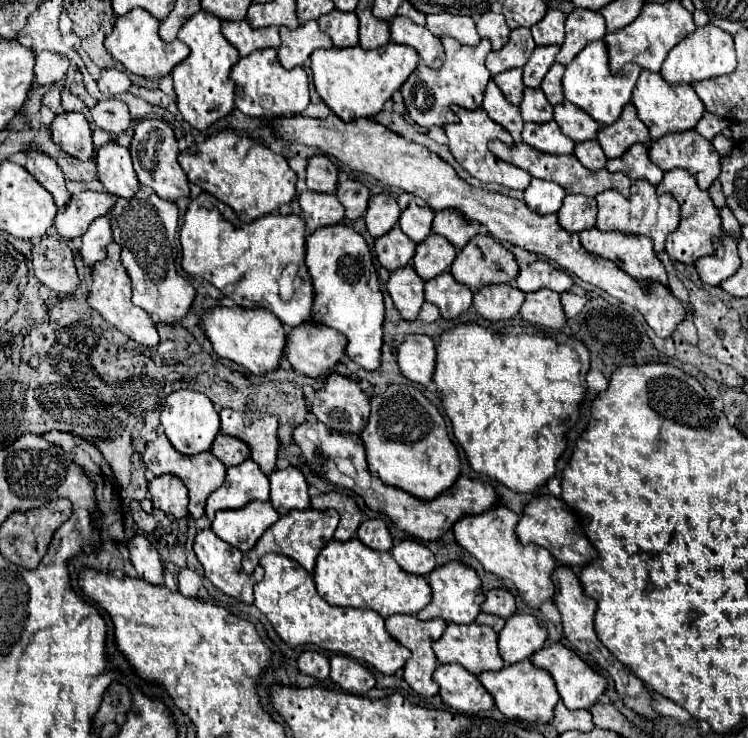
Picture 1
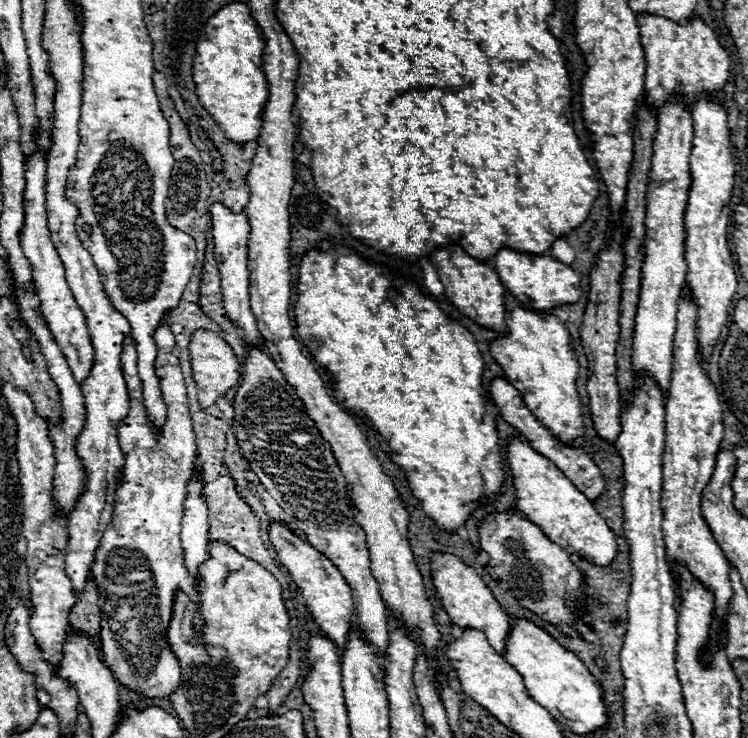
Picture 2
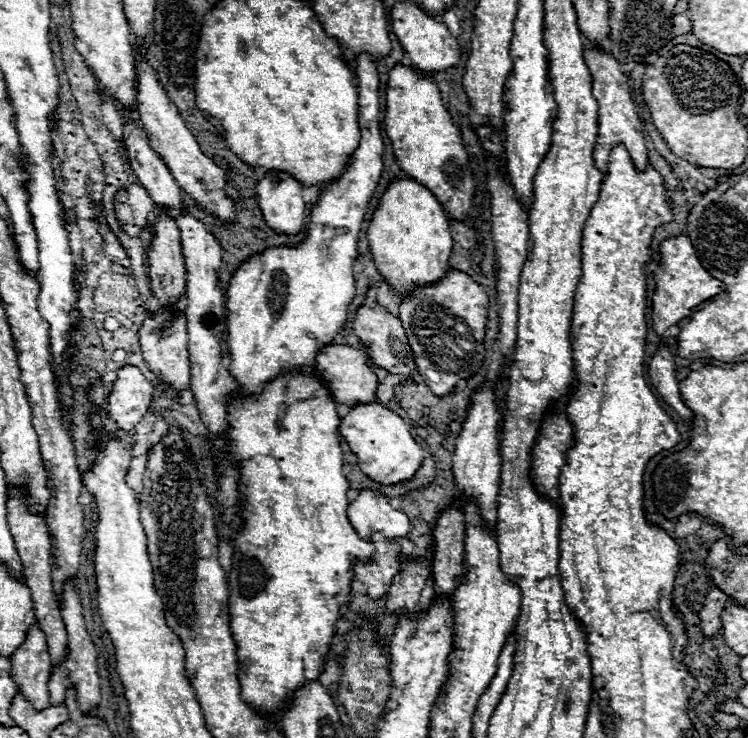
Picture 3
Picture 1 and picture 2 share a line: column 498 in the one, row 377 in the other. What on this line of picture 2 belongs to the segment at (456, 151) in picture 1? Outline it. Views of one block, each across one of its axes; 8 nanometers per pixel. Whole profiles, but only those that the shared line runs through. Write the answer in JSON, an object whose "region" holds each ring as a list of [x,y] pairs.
{"region":[[[162,324],[156,334],[158,344],[158,358],[156,358],[156,376],[160,378],[160,390],[164,404],[168,406],[168,420],[162,428],[162,438],[156,440],[150,426],[148,416],[144,410],[142,400],[142,382],[136,370],[136,352],[134,352],[134,340],[124,340],[124,352],[122,352],[122,368],[128,384],[130,394],[130,412],[118,424],[118,440],[124,452],[124,468],[120,474],[122,484],[116,492],[116,504],[114,514],[108,526],[108,532],[104,532],[98,550],[96,550],[96,562],[92,566],[92,576],[96,580],[98,592],[100,592],[100,638],[102,638],[102,652],[104,652],[104,666],[112,670],[114,678],[126,688],[138,694],[140,700],[148,698],[166,698],[172,692],[178,690],[182,680],[182,670],[176,654],[170,648],[168,642],[168,628],[172,620],[172,606],[174,606],[174,592],[180,588],[182,592],[194,590],[194,580],[184,570],[184,550],[180,546],[180,530],[182,530],[182,516],[184,516],[184,498],[186,498],[186,482],[192,476],[194,460],[196,460],[196,438],[186,398],[186,384],[182,376],[182,368],[178,358],[174,356],[174,336],[170,332],[168,324]]]}

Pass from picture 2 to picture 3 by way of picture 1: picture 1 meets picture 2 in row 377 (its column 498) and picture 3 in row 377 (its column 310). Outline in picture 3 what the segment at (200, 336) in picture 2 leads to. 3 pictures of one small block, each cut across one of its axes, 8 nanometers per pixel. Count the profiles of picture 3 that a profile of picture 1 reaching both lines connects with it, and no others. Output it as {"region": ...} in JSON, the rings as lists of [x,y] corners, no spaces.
{"region":[[[136,366],[118,370],[118,378],[108,396],[108,414],[120,430],[128,432],[142,422],[152,404],[152,392],[154,386]]]}

